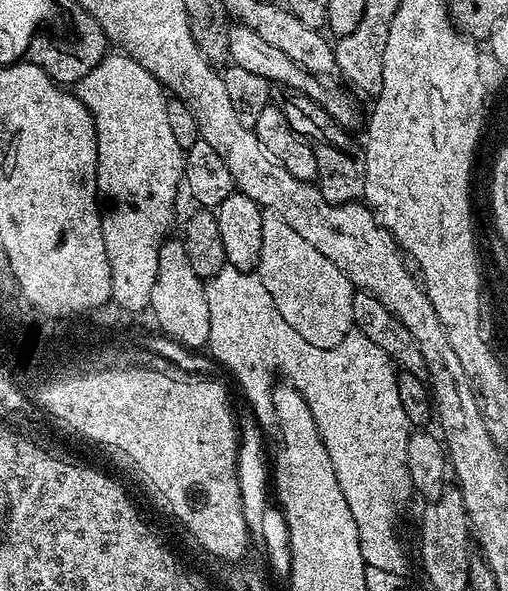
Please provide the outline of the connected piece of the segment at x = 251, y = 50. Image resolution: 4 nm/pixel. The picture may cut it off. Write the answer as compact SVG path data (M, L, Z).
M235 23L230 30L230 60L236 66L244 66L244 70L252 70L252 74L260 74L260 78L264 78L265 80L269 80L271 85L278 86L278 84L287 84L285 87L287 89L293 90L303 96L307 96L308 98L312 98L316 103L321 106L324 110L328 110L328 114L330 117L334 119L336 123L338 123L341 128L345 128L347 130L354 130L354 127L358 124L358 104L353 100L352 97L349 96L348 93L345 92L342 88L337 88L336 85L330 84L334 82L327 82L323 77L315 76L313 72L306 72L305 69L301 67L301 65L297 64L292 60L292 58L288 58L288 54L284 54L284 50L276 50L276 46L271 46L268 42L264 42L264 38L260 38L260 34L256 34L256 30L252 30L248 26L240 23Z

